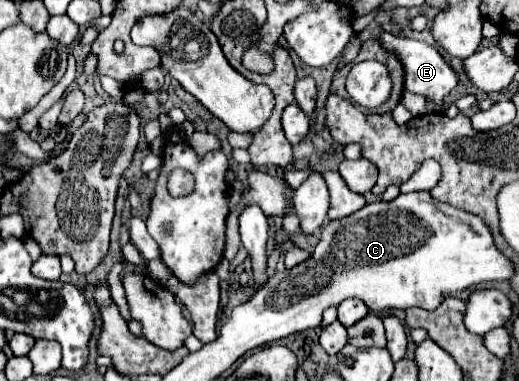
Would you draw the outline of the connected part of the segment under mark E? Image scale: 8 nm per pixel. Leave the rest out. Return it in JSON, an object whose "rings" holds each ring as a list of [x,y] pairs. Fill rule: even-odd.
{"rings":[[[383,31],[379,35],[379,41],[381,41],[381,45],[385,45],[385,49],[393,49],[393,53],[397,53],[397,57],[401,57],[401,63],[403,63],[403,69],[405,69],[405,89],[407,91],[429,97],[437,105],[441,105],[443,97],[457,87],[459,75],[453,71],[453,67],[441,57],[441,53],[435,47],[431,47],[423,41],[397,37],[397,35],[391,35],[387,31]]]}

